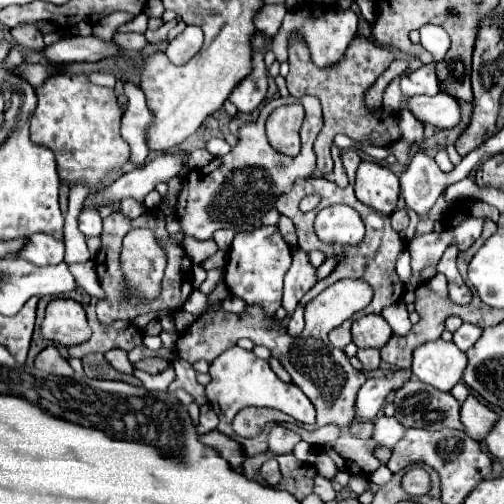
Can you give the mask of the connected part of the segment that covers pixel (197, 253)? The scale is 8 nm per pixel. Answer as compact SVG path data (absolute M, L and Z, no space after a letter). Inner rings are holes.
M184 235L184 241L182 241L182 243L184 243L184 249L186 249L188 257L192 259L192 263L202 263L202 261L206 261L208 257L212 257L212 255L218 251L214 239L196 241L194 237Z

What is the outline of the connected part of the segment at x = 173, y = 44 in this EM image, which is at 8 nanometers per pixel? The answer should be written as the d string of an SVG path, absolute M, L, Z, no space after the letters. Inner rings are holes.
M186 27L176 39L172 39L166 47L166 55L172 63L176 65L184 65L188 63L200 49L202 49L202 41L204 41L204 35L202 35L202 29L200 27Z

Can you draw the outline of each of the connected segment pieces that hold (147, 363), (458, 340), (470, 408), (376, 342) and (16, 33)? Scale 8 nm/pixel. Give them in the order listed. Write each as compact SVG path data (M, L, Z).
M142 359L134 367L146 371L150 375L156 375L156 373L160 373L160 371L164 371L168 367L168 361L166 359Z
M464 323L456 333L454 333L454 343L460 351L468 351L482 335L482 329L472 323Z
M468 397L462 403L460 409L460 417L464 423L464 431L476 439L476 441L484 441L484 437L488 435L488 431L492 429L492 423L498 421L498 413L490 411L488 407L484 407L476 397Z
M366 315L352 323L352 341L358 349L376 347L382 349L392 337L392 329L386 325L382 315Z
M30 23L30 25L18 25L18 27L14 27L10 33L12 33L14 41L16 41L20 47L24 47L24 49L40 51L40 49L44 47L42 33L40 33L40 29L38 29L34 23Z

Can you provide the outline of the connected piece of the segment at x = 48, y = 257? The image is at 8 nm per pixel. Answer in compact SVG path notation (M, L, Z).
M36 233L28 237L28 243L24 245L24 249L12 257L22 257L36 265L58 265L64 259L64 243L56 241L50 235Z

